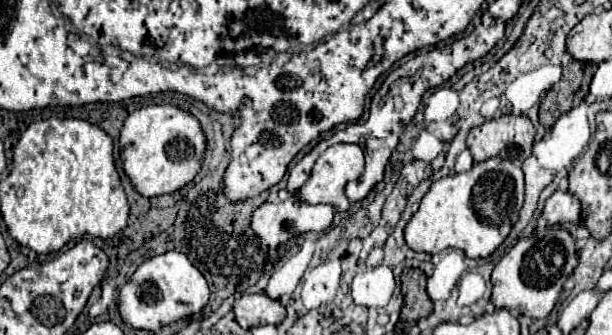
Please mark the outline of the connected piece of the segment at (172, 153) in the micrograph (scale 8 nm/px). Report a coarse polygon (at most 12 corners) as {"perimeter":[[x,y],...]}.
{"perimeter":[[150,105],[120,129],[126,177],[142,197],[200,171],[204,133],[190,113]]}

